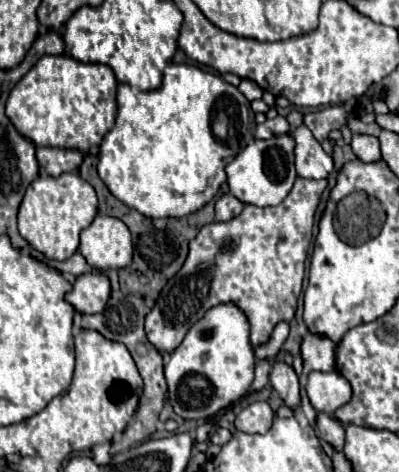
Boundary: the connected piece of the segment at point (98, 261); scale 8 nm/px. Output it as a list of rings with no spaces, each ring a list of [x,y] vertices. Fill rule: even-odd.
[[[96,215],[96,219],[92,221],[92,225],[82,231],[78,251],[82,253],[82,257],[86,259],[86,263],[88,263],[92,269],[108,271],[108,269],[128,267],[128,265],[132,263],[134,245],[132,245],[132,237],[130,237],[128,227],[126,227],[120,219],[106,217],[106,215]]]

